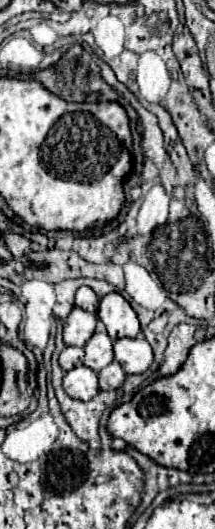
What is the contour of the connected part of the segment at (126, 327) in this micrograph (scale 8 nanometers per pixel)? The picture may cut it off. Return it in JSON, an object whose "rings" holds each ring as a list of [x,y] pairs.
{"rings":[[[108,293],[100,299],[98,319],[104,323],[112,341],[122,337],[136,337],[140,333],[138,317],[120,293]]]}

